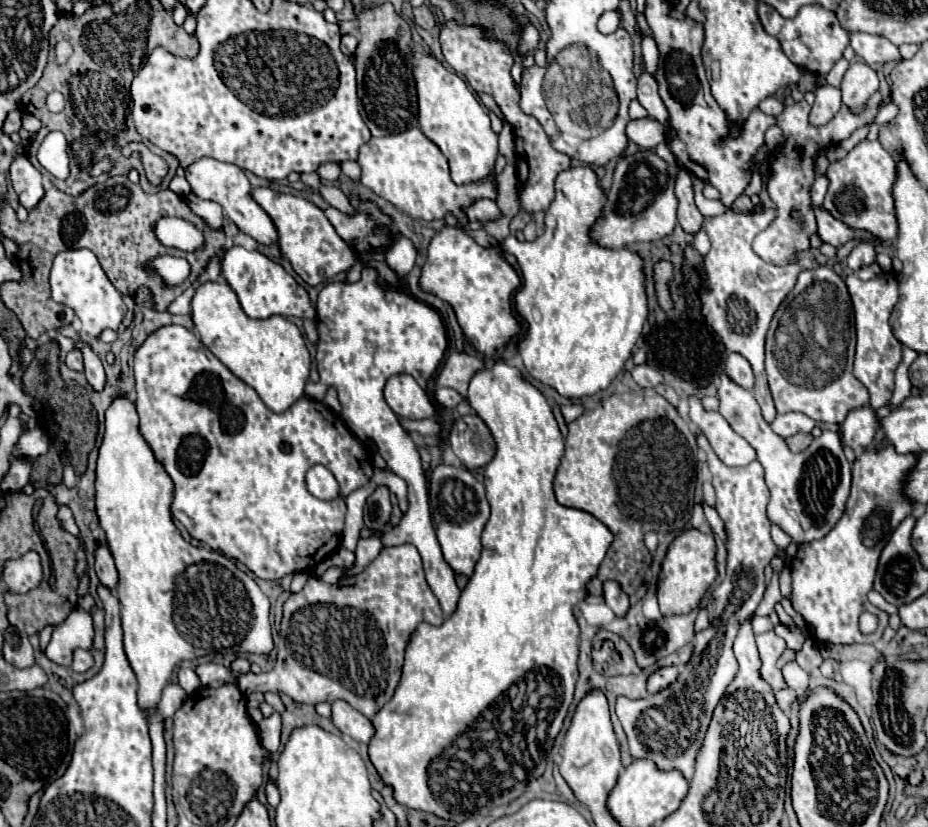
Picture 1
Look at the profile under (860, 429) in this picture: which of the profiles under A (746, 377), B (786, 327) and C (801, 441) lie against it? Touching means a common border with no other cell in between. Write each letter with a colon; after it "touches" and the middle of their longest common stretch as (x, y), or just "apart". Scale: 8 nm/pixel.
A: apart
B: touches (852, 410)
C: apart

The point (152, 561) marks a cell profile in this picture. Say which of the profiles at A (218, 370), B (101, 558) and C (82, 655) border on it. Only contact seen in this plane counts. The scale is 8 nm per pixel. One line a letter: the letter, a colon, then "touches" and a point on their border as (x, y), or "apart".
A: touches (154, 455)
B: touches (114, 564)
C: apart

